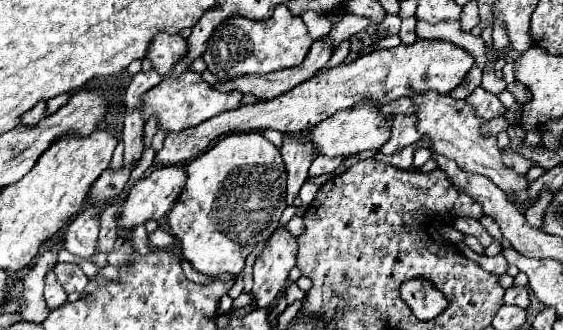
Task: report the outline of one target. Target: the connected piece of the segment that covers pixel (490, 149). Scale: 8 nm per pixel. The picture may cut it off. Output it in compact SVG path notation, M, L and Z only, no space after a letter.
M424 92L412 98L414 104L418 104L418 132L424 132L426 138L432 140L432 150L452 158L462 170L466 172L476 172L482 174L486 178L490 178L496 186L500 186L508 198L514 204L526 202L530 200L530 196L526 194L528 182L522 174L516 174L512 168L504 166L504 162L500 160L500 148L496 146L496 136L488 136L484 138L480 134L480 124L482 118L478 118L474 114L474 108L464 102L464 100L454 100L448 94L436 94L436 92Z

